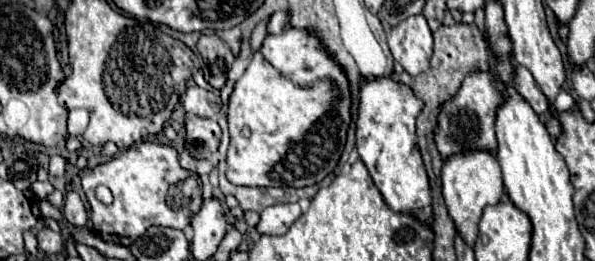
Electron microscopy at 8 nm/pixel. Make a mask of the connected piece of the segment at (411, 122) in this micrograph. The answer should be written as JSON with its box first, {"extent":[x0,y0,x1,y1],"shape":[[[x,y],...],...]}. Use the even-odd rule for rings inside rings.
{"extent":[357,79,433,225],"shape":[[[393,79],[365,81],[361,87],[361,105],[357,119],[357,151],[369,169],[373,183],[381,191],[385,203],[399,213],[417,217],[425,225],[433,225],[431,189],[425,165],[417,147],[415,119],[419,115],[419,99],[413,91]]]}

